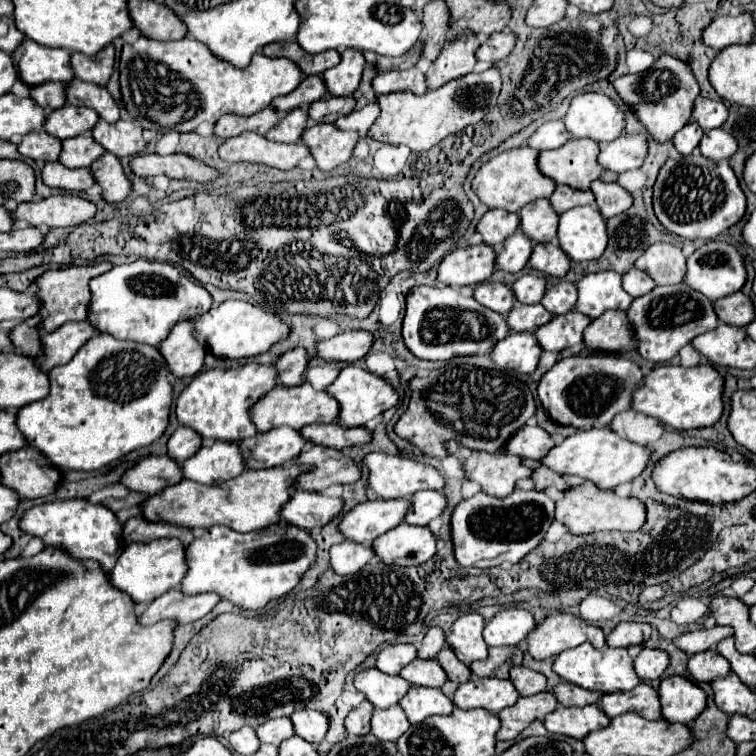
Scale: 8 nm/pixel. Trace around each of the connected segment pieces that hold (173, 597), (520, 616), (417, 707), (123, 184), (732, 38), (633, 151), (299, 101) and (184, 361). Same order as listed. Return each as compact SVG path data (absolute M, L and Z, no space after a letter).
M171 590L147 606L147 610L139 616L139 624L155 624L159 620L173 620L179 626L189 624L211 612L217 602L217 596L209 592L205 596L191 596L189 600L181 600L181 592Z
M511 606L487 622L483 636L489 646L521 646L535 626L537 622L529 610Z
M413 686L399 702L411 724L417 724L433 714L449 714L455 710L453 700L441 688Z
M105 152L105 156L101 156L101 160L97 160L97 164L91 164L93 176L97 176L97 182L103 186L103 196L109 202L123 202L133 186L131 180L127 178L121 160L109 152Z
M751 14L719 16L703 30L703 44L713 50L723 50L733 44L749 44L753 38L755 22Z
M627 134L619 136L613 142L601 146L597 162L615 174L641 168L647 156L647 140L641 134Z
M313 74L313 76L303 78L303 82L291 94L285 94L285 96L279 96L277 100L273 100L273 106L281 114L285 114L289 110L295 110L295 108L301 108L301 106L309 106L317 98L327 96L327 92L329 90L327 90L327 84L325 84L323 76Z
M179 322L173 326L171 334L157 346L159 354L165 358L169 372L175 378L191 378L203 368L203 358L207 348L197 344L191 336L191 324Z

